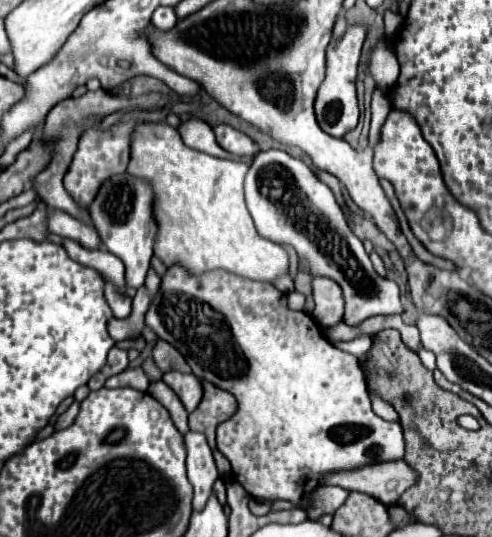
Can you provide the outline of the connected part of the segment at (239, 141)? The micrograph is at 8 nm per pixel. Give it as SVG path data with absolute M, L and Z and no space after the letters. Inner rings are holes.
M216 125L214 133L216 133L218 145L222 149L226 149L228 153L232 153L232 155L254 157L260 151L260 147L248 135L244 135L242 131L236 131L230 125Z

